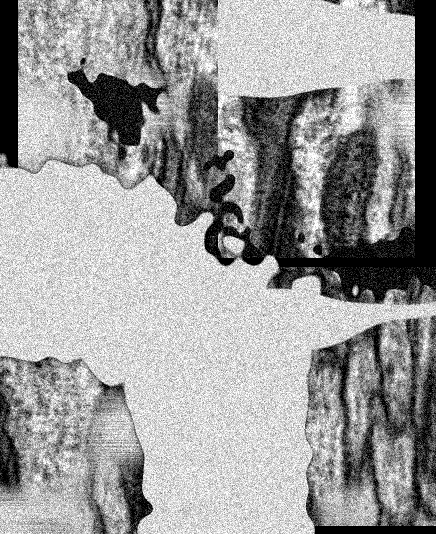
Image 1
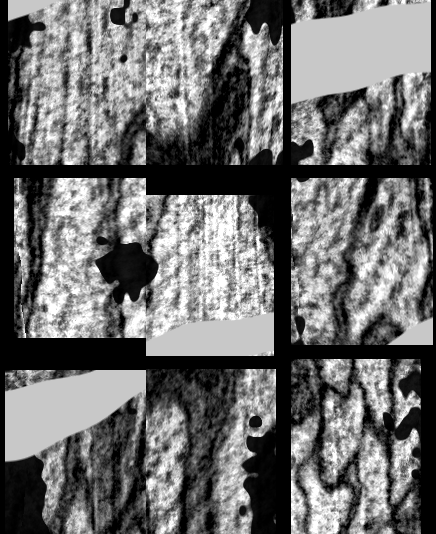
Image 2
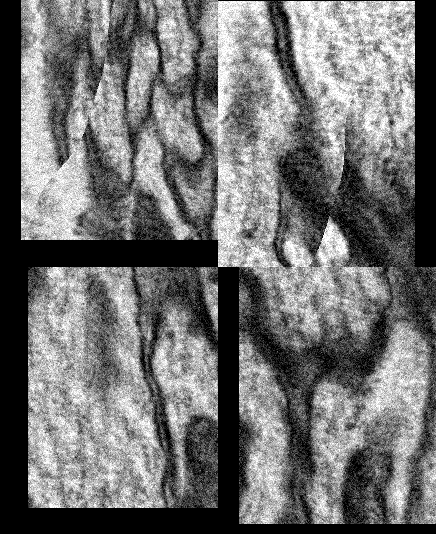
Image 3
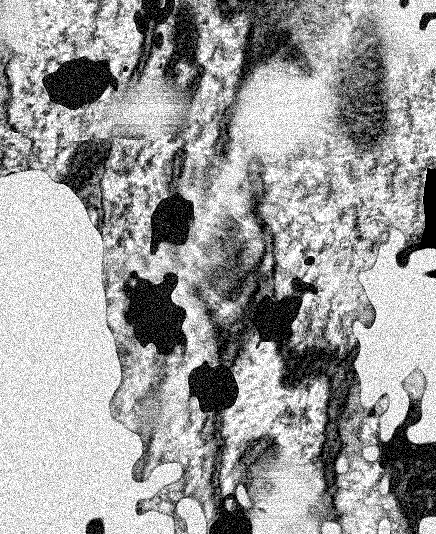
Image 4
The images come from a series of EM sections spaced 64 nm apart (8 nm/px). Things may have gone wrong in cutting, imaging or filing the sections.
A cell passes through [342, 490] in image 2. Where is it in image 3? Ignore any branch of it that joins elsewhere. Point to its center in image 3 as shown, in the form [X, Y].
[198, 197]

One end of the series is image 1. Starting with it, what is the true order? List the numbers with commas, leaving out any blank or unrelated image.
1, 2, 3, 4

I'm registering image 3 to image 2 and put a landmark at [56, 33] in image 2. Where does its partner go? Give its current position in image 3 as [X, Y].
[129, 430]

